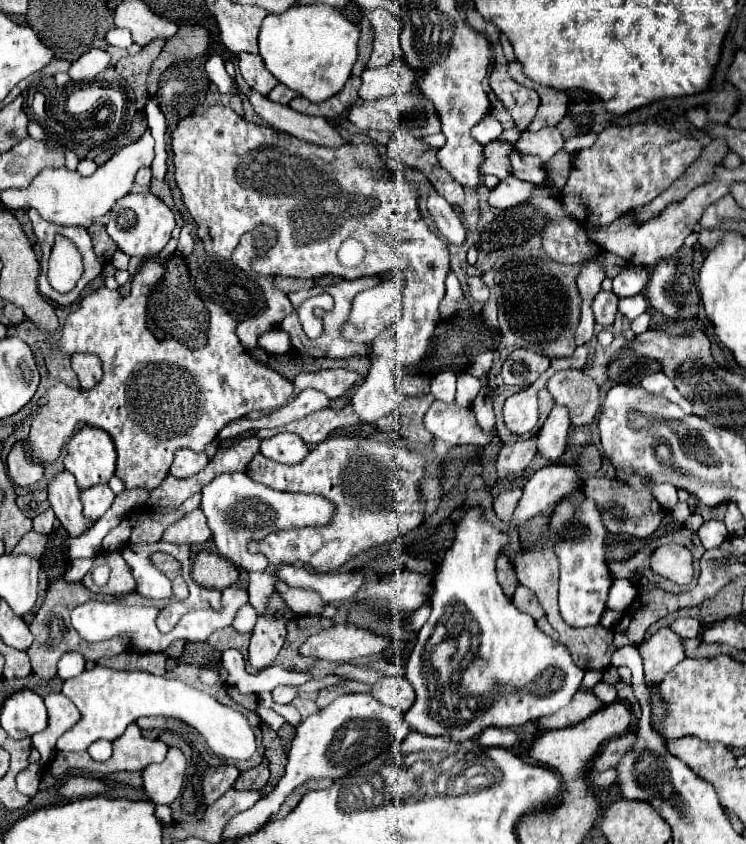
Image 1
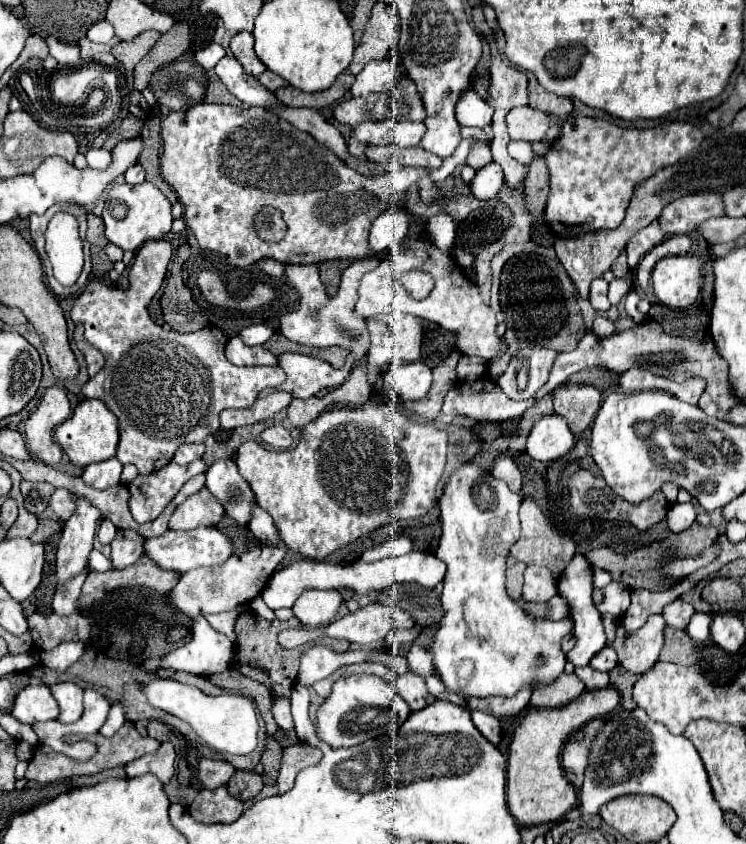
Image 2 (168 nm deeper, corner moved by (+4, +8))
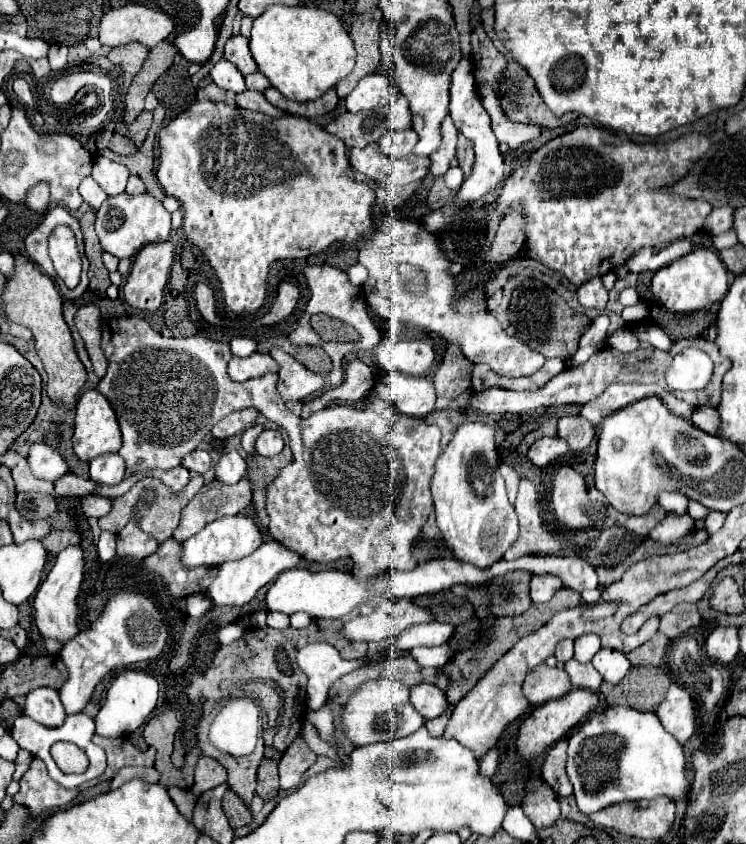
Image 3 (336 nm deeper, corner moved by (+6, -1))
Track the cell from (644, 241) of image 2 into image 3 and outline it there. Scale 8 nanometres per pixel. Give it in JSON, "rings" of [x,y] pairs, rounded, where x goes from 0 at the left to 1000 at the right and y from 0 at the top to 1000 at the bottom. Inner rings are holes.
{"rings":[[[858,294],[839,308],[839,315],[842,315],[845,322],[863,322],[866,320],[866,310],[874,303],[877,303],[877,294]]]}

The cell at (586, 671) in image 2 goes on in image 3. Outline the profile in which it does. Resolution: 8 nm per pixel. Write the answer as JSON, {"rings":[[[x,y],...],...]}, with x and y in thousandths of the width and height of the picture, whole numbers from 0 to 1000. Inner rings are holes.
{"rings":[[[761,782],[759,796],[761,796],[769,815],[786,815],[786,818],[794,818],[794,820],[804,818],[807,801],[796,794],[794,787],[775,787],[772,782]]]}

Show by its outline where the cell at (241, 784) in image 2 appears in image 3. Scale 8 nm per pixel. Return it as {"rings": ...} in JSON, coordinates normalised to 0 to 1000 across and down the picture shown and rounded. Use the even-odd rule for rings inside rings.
{"rings":[[[303,936],[300,948],[298,948],[298,955],[300,955],[300,964],[308,972],[311,981],[327,979],[327,976],[332,976],[338,972],[335,957],[327,953],[327,948],[322,948],[319,943],[314,943],[311,936]]]}

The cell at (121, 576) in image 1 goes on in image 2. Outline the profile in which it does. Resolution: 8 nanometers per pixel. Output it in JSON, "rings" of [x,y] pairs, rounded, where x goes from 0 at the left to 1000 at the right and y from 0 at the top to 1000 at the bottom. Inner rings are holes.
{"rings":[[[158,629],[150,641],[150,667],[153,674],[172,672],[193,655],[193,636],[185,629]]]}

